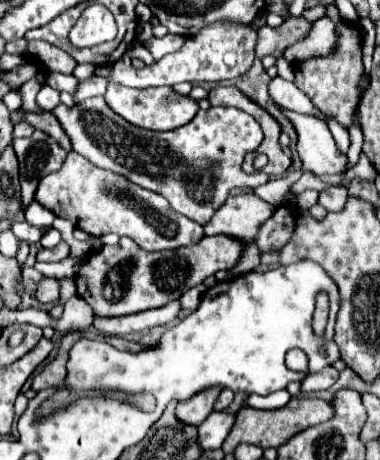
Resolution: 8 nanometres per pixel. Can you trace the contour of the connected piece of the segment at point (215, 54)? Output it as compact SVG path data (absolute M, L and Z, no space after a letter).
M229 21L213 23L213 25L205 27L203 31L199 31L197 35L187 37L181 51L169 53L163 59L159 59L153 65L147 65L143 69L135 69L131 65L131 59L125 55L121 61L117 61L113 65L113 73L109 79L93 75L91 79L81 81L79 89L77 89L79 93L75 95L75 103L83 101L87 97L93 97L93 95L103 95L109 81L143 89L143 87L175 85L181 81L223 81L223 79L241 77L253 65L255 41L257 41L257 33L249 25L239 25L239 23L229 23Z

